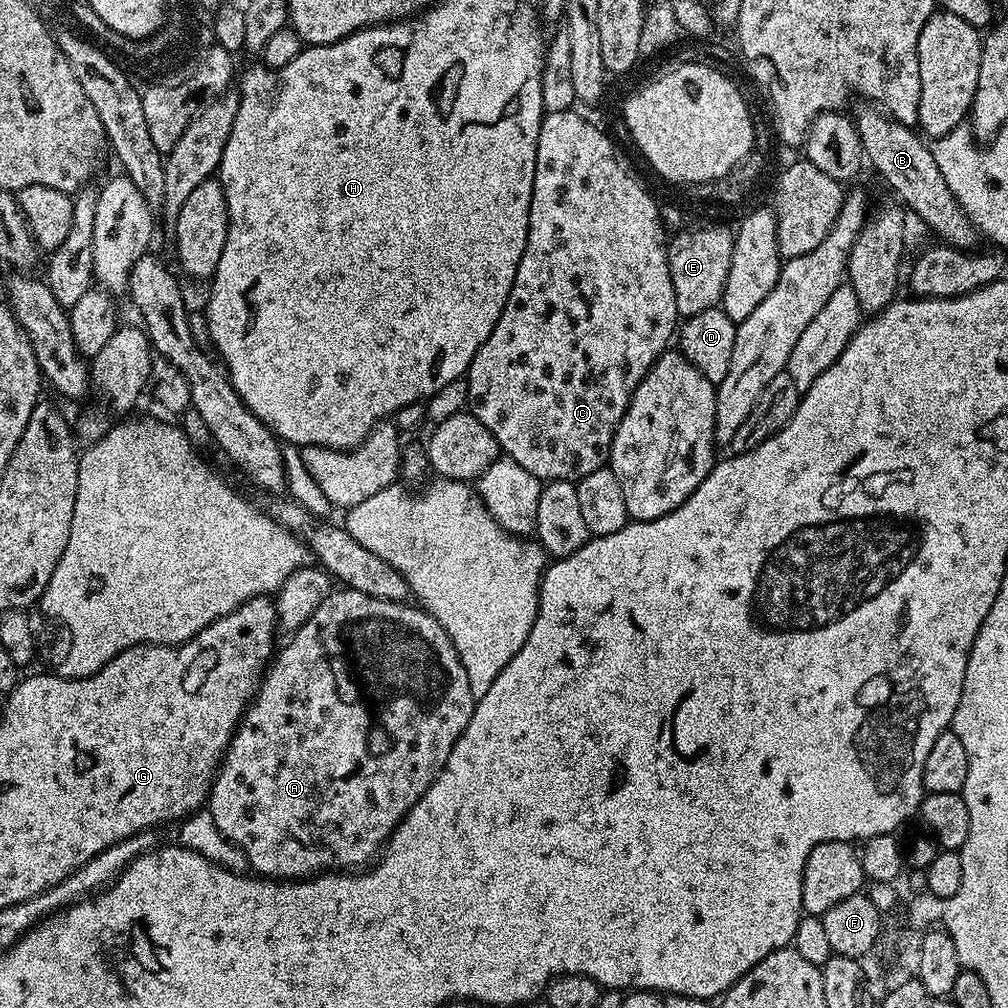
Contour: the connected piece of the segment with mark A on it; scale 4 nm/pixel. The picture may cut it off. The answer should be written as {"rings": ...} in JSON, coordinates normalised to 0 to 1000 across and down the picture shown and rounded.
{"rings":[[[338,582],[336,586],[326,586],[325,592],[312,605],[312,609],[308,609],[305,617],[289,628],[287,635],[290,636],[279,647],[277,644],[273,648],[260,673],[257,687],[247,698],[226,739],[218,765],[210,775],[210,785],[206,788],[204,802],[212,810],[216,823],[243,845],[249,864],[262,871],[295,874],[322,865],[357,863],[368,858],[398,812],[409,803],[411,796],[419,792],[419,788],[423,788],[431,772],[435,772],[442,760],[442,752],[446,752],[446,744],[450,744],[450,736],[454,736],[468,711],[470,695],[462,665],[458,665],[458,657],[442,625],[438,625],[428,609],[408,598],[392,599],[389,593],[359,589],[350,583]]]}

